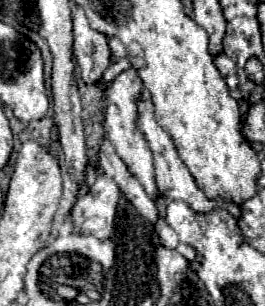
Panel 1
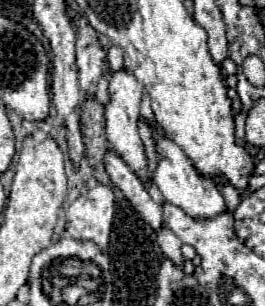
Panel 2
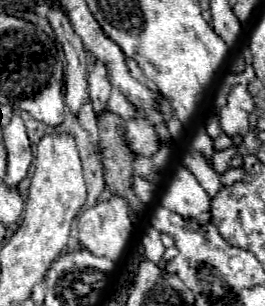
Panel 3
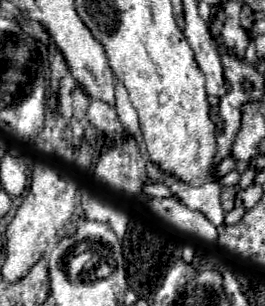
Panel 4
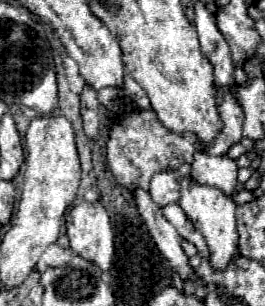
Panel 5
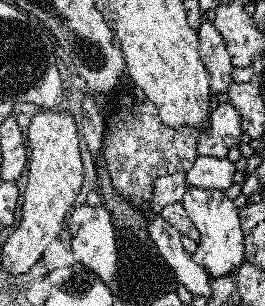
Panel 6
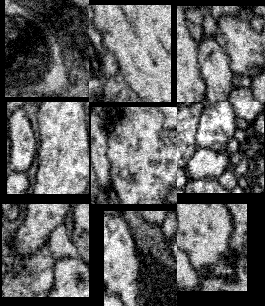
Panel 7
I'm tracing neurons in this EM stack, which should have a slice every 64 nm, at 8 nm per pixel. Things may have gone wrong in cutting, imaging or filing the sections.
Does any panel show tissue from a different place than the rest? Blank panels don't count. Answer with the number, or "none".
none

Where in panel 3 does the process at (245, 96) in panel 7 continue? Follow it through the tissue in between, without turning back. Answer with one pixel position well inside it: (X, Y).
(234, 118)

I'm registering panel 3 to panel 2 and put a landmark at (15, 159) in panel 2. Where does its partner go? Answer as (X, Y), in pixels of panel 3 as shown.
(30, 166)

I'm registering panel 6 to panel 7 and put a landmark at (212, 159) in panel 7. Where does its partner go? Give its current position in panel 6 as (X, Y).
(214, 170)

